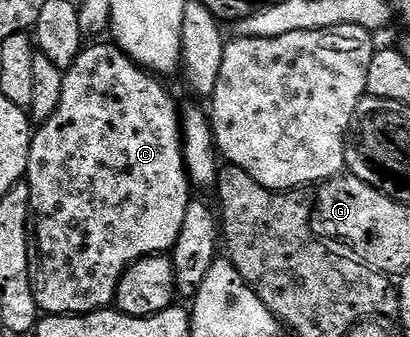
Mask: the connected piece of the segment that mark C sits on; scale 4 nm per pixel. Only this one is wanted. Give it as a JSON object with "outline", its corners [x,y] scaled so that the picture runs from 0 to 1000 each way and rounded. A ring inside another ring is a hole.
{"outline":[[[280,131],[266,136],[224,136],[195,151],[190,178],[180,178],[180,190],[168,208],[156,211],[156,246],[151,249],[151,297],[141,297],[141,320],[132,332],[132,344],[122,344],[122,356],[95,365],[93,383],[78,401],[78,436],[73,439],[73,475],[68,478],[68,513],[63,537],[73,558],[73,593],[68,596],[73,614],[73,706],[83,721],[83,739],[73,754],[73,786],[78,795],[78,855],[83,861],[83,890],[90,914],[110,935],[124,938],[129,932],[224,932],[232,920],[261,920],[280,899],[283,858],[298,831],[305,807],[322,792],[337,772],[363,766],[371,754],[407,757],[420,733],[429,727],[434,712],[434,688],[444,688],[444,653],[454,653],[454,617],[459,602],[471,596],[473,576],[468,576],[471,555],[463,549],[459,507],[449,490],[449,427],[444,418],[444,374],[434,359],[434,326],[429,338],[429,303],[410,279],[341,279],[341,220],[346,223],[344,199],[324,184],[315,160],[302,160],[293,151],[293,139]]]}

